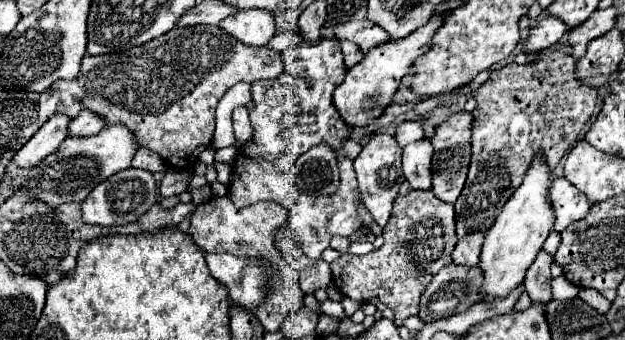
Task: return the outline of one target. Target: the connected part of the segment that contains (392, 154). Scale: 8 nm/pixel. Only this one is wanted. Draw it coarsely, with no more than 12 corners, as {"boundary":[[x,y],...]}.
{"boundary":[[377,133],[355,159],[363,203],[387,225],[405,181],[395,137]]}

